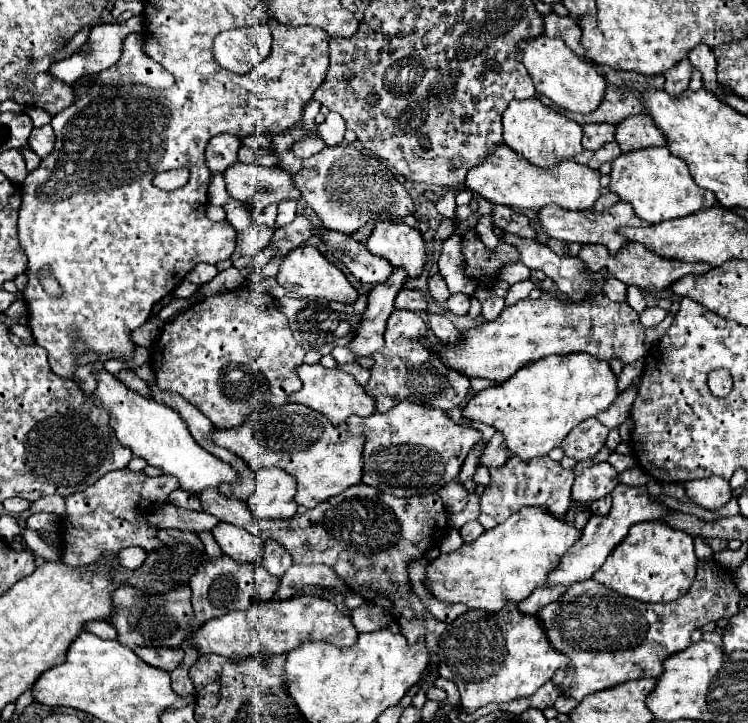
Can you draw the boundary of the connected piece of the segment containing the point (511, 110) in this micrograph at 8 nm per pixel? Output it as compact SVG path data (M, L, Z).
M538 98L530 100L512 100L506 112L502 114L504 124L504 142L528 162L536 166L554 166L562 160L572 160L584 152L582 146L582 126L574 120L550 110Z

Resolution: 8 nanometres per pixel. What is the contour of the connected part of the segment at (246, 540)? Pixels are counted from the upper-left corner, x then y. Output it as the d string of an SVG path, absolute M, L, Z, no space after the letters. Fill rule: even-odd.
M220 522L212 530L212 534L214 534L218 546L222 548L222 552L228 554L232 560L236 560L236 562L252 562L252 564L262 560L264 546L248 530L244 530L240 526L234 526L234 524Z

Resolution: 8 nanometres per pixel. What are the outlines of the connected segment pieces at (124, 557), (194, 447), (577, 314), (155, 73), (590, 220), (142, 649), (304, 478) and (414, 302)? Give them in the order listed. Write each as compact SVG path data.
M138 546L122 549L118 556L120 564L130 570L140 567L146 559L145 551Z
M102 370L96 378L98 378L98 388L94 396L108 410L110 426L114 428L116 438L120 440L122 446L128 446L134 452L134 456L144 458L150 466L160 468L168 476L176 476L180 488L196 496L204 488L218 488L224 482L226 484L238 482L238 472L230 464L218 460L216 456L212 456L194 442L186 422L182 422L178 412L158 404L152 398L144 398L128 390L116 376L112 376L106 370Z
M604 292L586 294L586 298L580 302L552 296L540 296L538 300L524 298L518 304L504 308L494 322L484 324L482 328L462 330L462 336L462 344L440 348L442 362L470 378L484 376L498 382L508 380L528 362L550 354L588 352L602 360L618 356L628 364L642 360L648 352L644 344L644 326L638 320L638 312L626 302L612 302Z
M128 34L122 42L122 56L120 60L92 76L92 84L110 84L110 86L132 86L144 84L148 88L170 88L174 78L144 52L144 36L142 34Z
M618 202L616 206L612 206L606 212L594 212L594 210L582 210L582 212L572 212L560 206L544 206L540 210L540 228L558 240L566 240L566 242L578 242L578 244L604 244L608 246L610 254L616 254L622 246L628 244L626 238L622 238L622 234L618 232L622 226L646 226L644 220L640 220L638 216L634 216L634 208L626 202Z
M136 646L134 652L152 666L158 666L162 670L174 670L182 662L182 650L180 648L154 648L154 646Z
M288 402L282 408L254 412L234 430L214 430L214 440L226 450L234 450L254 472L276 466L292 474L298 480L296 502L304 508L314 508L326 498L362 482L366 438L352 434L346 424L334 426L326 416L302 404Z
M402 290L398 296L396 296L396 302L394 302L396 308L406 308L406 310L414 310L414 312L420 312L428 306L426 298L422 292L418 290Z

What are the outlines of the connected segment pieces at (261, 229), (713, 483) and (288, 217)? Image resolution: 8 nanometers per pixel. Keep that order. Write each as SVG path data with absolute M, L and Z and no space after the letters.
M252 224L250 230L242 236L242 244L240 244L240 250L242 250L242 258L252 258L258 254L258 250L262 250L270 238L272 238L272 228L266 228L266 226L258 226L258 224Z
M720 476L688 480L688 482L684 482L684 490L686 490L686 496L694 504L698 504L706 510L718 510L732 496L732 488L730 488L728 480L724 480Z
M283 200L278 205L278 214L276 224L278 227L285 226L294 220L296 217L296 202L291 200Z

